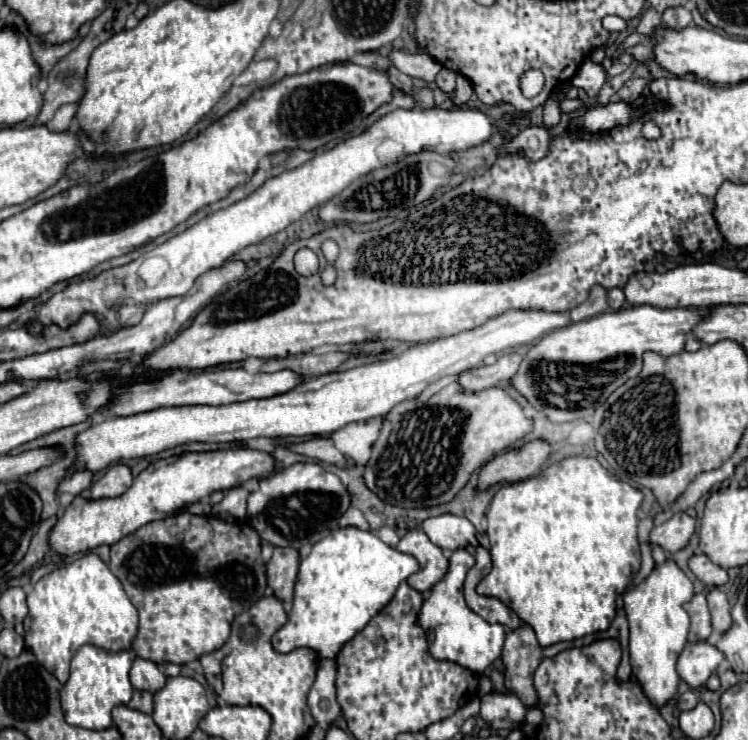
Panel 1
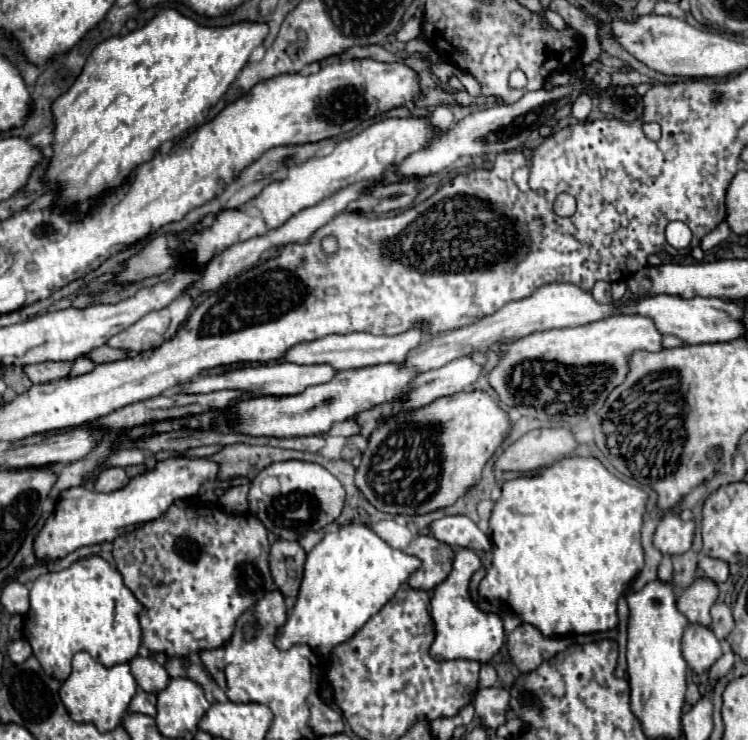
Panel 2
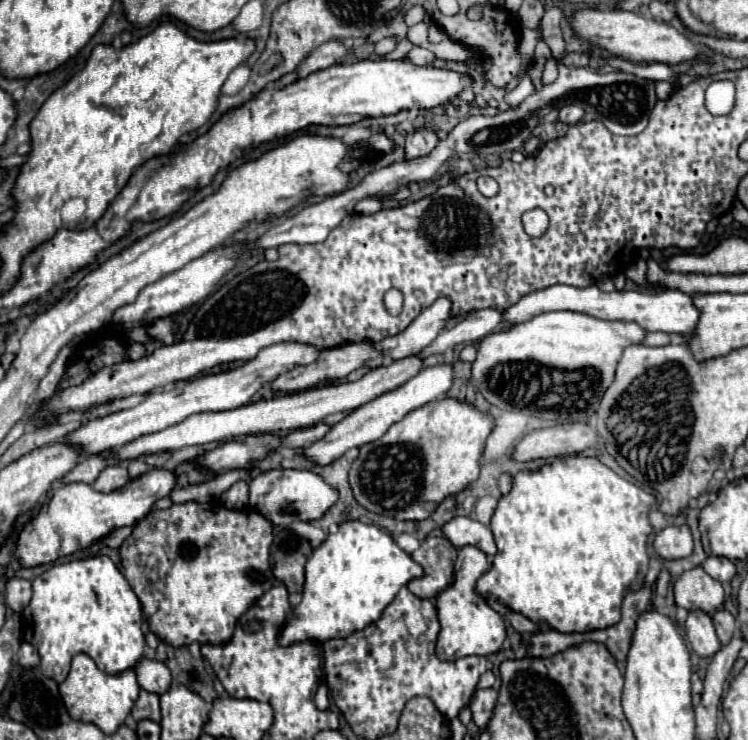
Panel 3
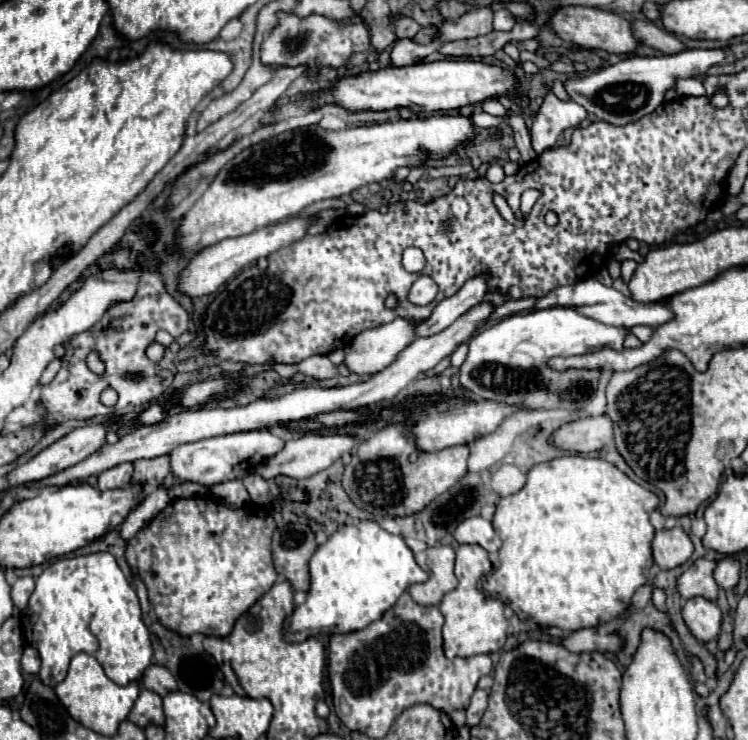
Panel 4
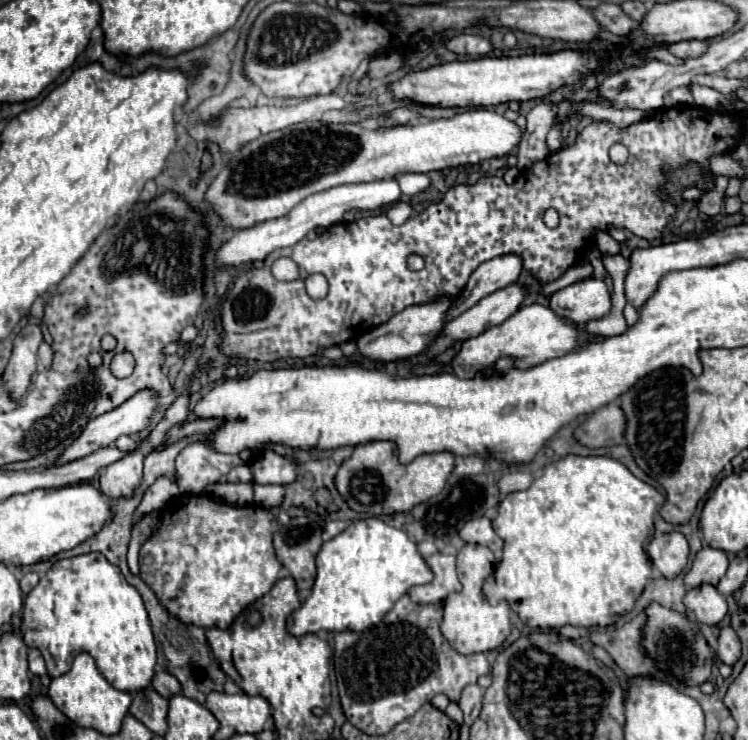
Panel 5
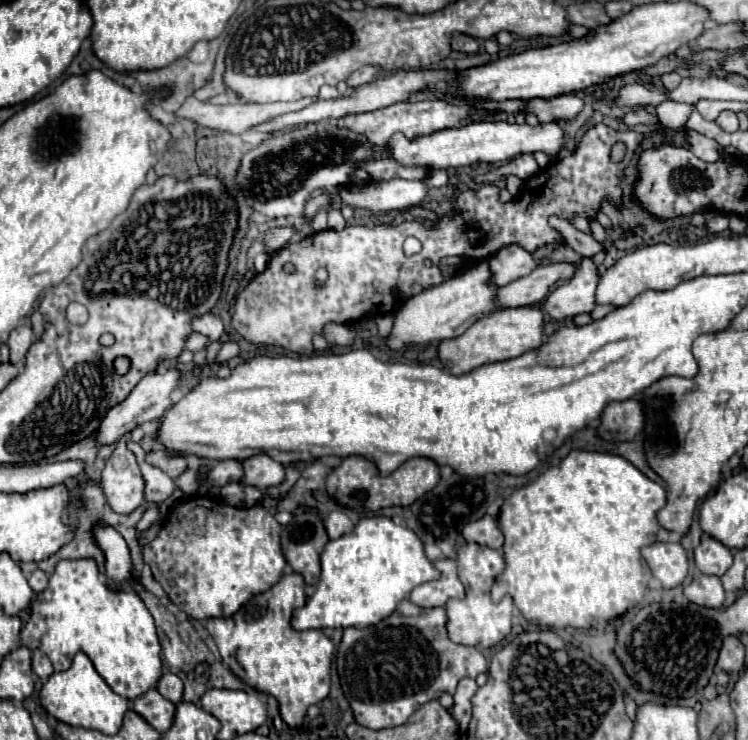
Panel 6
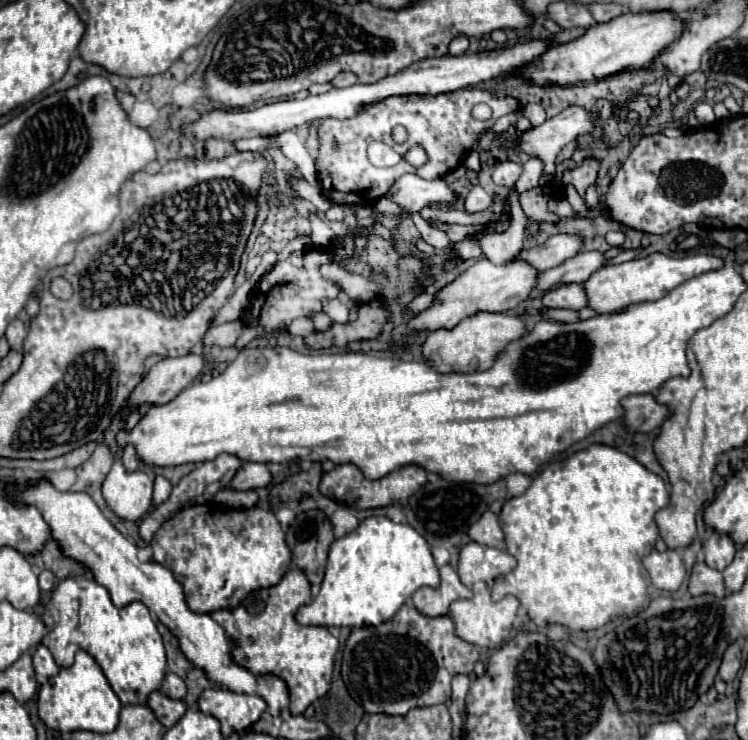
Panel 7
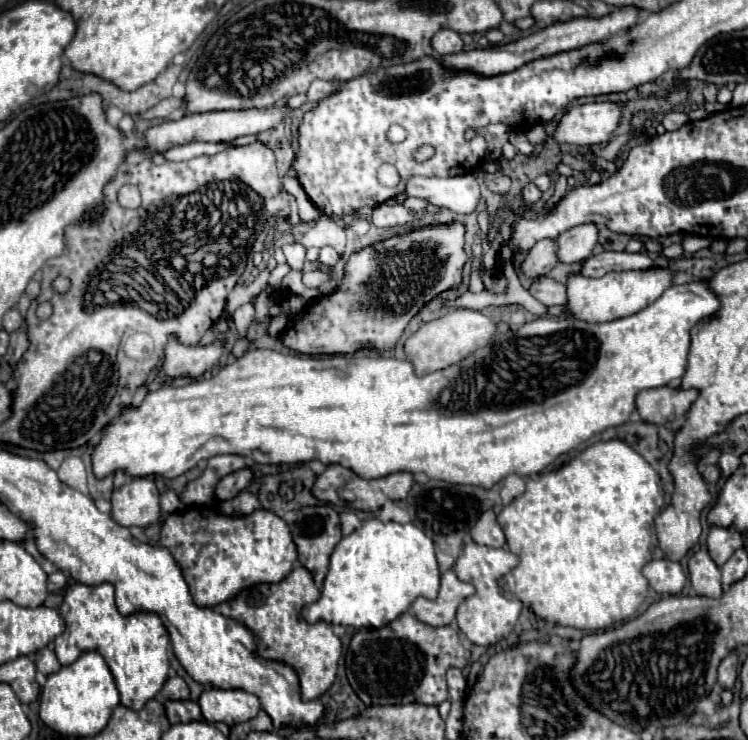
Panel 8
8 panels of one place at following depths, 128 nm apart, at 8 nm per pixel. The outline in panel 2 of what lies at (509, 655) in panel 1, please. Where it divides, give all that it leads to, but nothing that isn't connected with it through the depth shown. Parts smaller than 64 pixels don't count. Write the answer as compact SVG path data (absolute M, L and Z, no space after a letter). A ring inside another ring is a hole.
M520 624L508 634L508 654L514 666L524 674L536 670L544 660L552 658L560 650L566 650L574 638L544 638L532 624Z

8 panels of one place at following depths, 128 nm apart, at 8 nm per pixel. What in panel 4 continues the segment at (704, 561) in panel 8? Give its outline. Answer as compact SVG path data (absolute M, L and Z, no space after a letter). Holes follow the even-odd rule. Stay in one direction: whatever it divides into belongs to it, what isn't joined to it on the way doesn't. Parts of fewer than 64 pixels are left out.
M690 598L682 610L682 616L692 636L698 638L702 644L708 644L718 638L722 612L716 602L704 598Z

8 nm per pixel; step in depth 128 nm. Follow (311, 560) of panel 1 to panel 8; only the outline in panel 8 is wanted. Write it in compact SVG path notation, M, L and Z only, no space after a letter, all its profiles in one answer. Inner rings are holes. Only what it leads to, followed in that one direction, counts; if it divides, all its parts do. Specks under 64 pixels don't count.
M366 520L358 530L344 536L332 556L320 598L302 608L306 622L328 622L354 628L382 628L410 608L418 596L436 598L440 570L434 542L414 524Z

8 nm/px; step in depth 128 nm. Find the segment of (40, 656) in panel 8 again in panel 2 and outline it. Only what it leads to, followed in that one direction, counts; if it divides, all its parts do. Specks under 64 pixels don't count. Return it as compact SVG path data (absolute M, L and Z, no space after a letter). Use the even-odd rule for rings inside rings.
M12 640L10 644L8 644L8 656L10 656L10 660L12 662L16 662L16 664L20 664L20 662L24 662L28 656L32 654L32 648L30 648L30 644L26 642L26 640Z

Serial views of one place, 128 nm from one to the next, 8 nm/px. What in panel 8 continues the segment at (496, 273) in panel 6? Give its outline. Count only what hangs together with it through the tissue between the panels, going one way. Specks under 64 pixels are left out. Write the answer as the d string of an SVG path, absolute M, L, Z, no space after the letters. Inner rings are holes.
M594 224L574 226L556 238L558 242L556 256L560 262L566 262L566 264L582 262L592 254L596 240L598 240L598 228Z

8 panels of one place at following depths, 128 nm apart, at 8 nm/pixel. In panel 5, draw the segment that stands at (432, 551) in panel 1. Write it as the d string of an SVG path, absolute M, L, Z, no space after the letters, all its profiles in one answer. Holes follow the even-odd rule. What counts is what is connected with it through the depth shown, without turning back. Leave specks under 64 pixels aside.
M432 554L426 558L426 564L434 572L434 580L424 586L410 588L410 598L416 604L430 604L430 602L442 602L448 594L460 592L460 582L456 576L456 558L452 554Z

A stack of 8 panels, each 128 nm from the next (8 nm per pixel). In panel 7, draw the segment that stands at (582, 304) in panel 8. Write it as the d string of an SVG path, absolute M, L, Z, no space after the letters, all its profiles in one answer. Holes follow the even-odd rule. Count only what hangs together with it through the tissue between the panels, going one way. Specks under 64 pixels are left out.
M654 252L650 256L634 258L630 262L618 264L618 266L604 266L584 282L588 300L590 300L588 306L594 308L598 314L608 314L608 312L622 310L634 302L658 300L658 298L666 296L672 288L680 286L682 282L696 278L704 272L720 270L722 266L724 266L724 258L708 254L708 252L698 252L698 254L684 256L684 258L674 258L674 256L666 256L662 252Z

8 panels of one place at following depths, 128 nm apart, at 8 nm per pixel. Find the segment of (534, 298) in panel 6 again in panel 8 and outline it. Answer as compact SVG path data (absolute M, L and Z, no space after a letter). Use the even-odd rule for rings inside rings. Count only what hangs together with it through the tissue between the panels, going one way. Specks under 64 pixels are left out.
M600 252L582 262L580 274L590 278L600 278L610 270L646 270L654 266L648 254L630 254L630 252Z

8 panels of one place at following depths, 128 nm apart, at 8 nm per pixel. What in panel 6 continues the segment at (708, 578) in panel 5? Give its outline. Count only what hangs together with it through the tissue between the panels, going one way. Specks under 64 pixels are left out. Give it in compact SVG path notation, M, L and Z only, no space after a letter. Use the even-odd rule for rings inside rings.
M702 536L702 544L694 550L696 568L702 574L722 576L732 566L732 552L710 536Z

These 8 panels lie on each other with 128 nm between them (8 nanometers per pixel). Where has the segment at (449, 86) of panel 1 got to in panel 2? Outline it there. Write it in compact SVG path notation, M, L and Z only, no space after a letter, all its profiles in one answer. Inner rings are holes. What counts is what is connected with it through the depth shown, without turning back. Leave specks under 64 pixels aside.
M440 62L440 64L432 66L432 70L434 70L434 74L438 76L438 80L440 80L440 82L448 82L448 80L454 76L454 68L452 68L452 66L448 66L446 62Z

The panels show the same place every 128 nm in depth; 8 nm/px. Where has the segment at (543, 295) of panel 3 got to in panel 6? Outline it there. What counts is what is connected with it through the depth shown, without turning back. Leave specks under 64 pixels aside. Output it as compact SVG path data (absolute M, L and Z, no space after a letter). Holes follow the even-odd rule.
M582 258L576 264L574 278L548 294L544 310L556 320L574 318L578 314L590 314L596 308L594 298L596 286L598 286L596 266L592 264L590 258Z

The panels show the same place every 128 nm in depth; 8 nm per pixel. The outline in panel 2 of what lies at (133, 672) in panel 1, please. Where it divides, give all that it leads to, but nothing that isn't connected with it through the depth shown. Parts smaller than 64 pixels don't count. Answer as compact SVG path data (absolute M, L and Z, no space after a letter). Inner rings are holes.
M136 656L134 660L130 660L130 668L132 668L132 676L136 680L136 684L144 690L144 692L160 692L166 688L170 676L166 672L164 666L160 666L154 658L142 658Z

